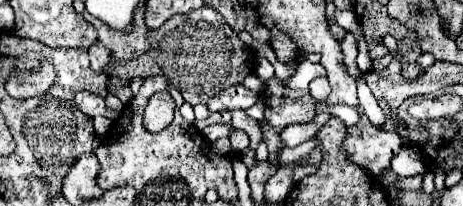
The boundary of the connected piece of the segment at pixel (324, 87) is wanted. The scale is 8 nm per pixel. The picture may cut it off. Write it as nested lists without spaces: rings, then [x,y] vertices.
[[[315,78],[309,86],[309,94],[315,98],[317,104],[327,104],[329,106],[329,94],[331,94],[331,84],[329,80],[323,78]]]

